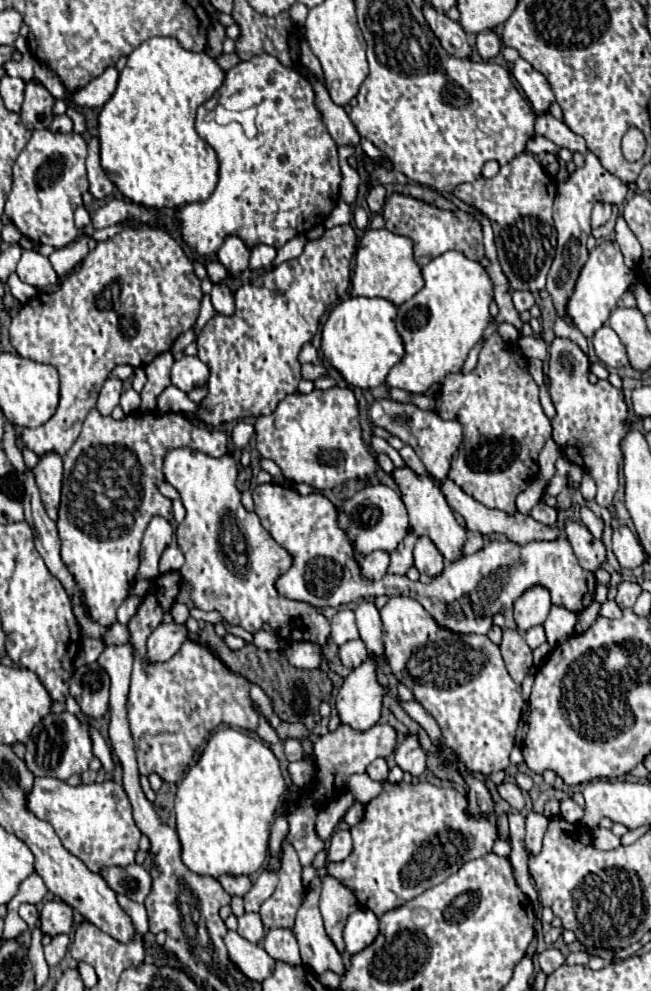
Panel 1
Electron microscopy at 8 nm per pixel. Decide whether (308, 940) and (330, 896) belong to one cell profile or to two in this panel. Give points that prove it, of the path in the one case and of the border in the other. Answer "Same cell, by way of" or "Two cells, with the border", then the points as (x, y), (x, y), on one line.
Two cells, with the border (322, 876), (319, 907), (321, 915), (323, 916), (326, 936), (330, 937), (330, 940), (333, 941), (333, 943), (337, 946), (338, 952), (342, 954)

